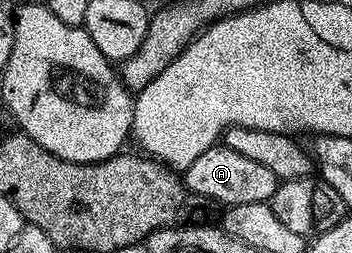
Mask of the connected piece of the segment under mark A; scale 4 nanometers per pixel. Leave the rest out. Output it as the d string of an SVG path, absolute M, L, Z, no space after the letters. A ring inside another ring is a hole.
M215 145L204 149L192 165L184 172L187 190L203 195L206 199L219 199L222 205L248 205L249 203L269 203L276 193L280 180L266 166L236 153L236 149L228 149L224 145Z

